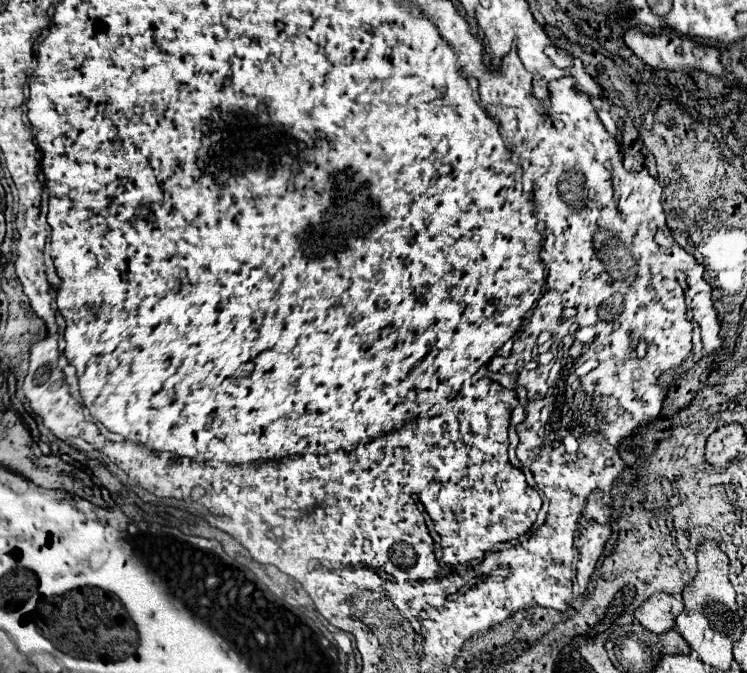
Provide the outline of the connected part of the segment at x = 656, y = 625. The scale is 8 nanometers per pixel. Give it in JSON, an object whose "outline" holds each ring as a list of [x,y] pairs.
{"outline":[[[654,595],[644,601],[640,609],[636,609],[634,617],[640,621],[642,627],[650,629],[652,633],[666,633],[668,629],[674,627],[676,617],[684,611],[684,605],[678,597],[674,595]]]}

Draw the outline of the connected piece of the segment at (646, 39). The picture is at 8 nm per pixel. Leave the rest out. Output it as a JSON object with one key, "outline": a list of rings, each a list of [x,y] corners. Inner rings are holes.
{"outline":[[[628,29],[624,33],[624,41],[626,45],[634,51],[634,55],[644,61],[648,67],[652,67],[652,71],[692,71],[692,69],[700,69],[704,73],[710,73],[714,77],[728,77],[728,73],[724,73],[724,67],[718,63],[718,51],[716,49],[702,49],[696,47],[693,39],[680,39],[680,37],[654,37],[654,35],[646,35],[642,31],[636,29]]]}

